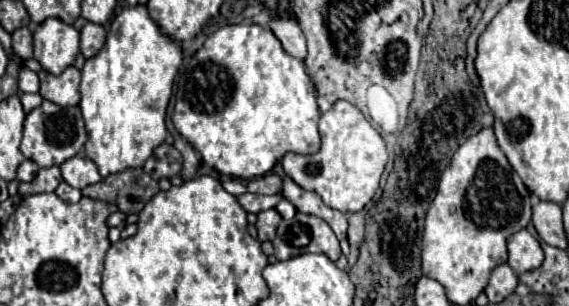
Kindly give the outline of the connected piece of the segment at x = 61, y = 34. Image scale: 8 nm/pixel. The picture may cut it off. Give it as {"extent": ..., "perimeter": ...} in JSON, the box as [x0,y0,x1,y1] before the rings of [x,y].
{"extent":[33,18,79,74],"perimeter":[[[47,18],[37,24],[33,40],[33,58],[49,74],[61,74],[79,54],[79,32],[57,18]]]}

